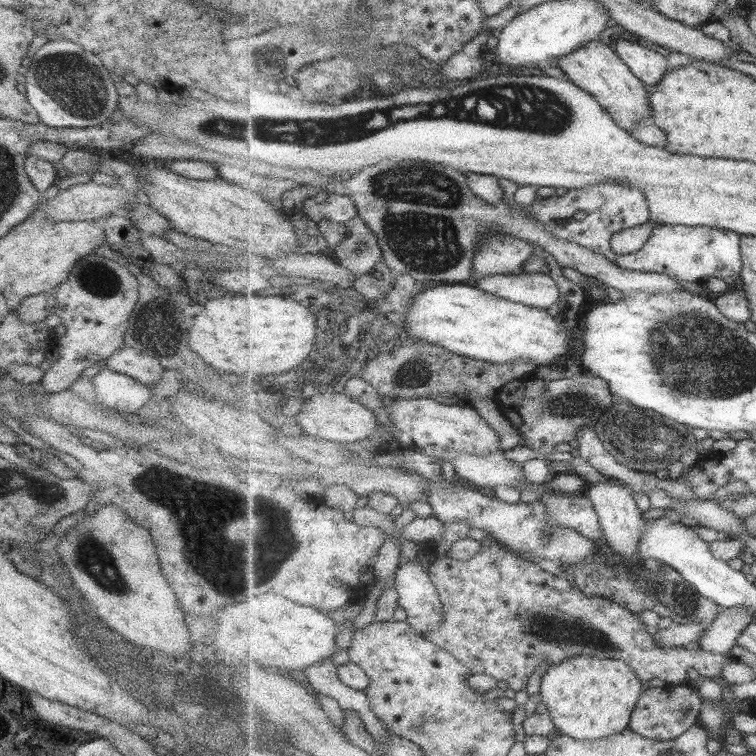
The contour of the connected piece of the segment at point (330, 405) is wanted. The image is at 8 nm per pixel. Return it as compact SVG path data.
M320 394L320 396L310 398L298 418L300 418L300 424L310 434L322 436L328 440L336 440L336 442L344 442L344 444L368 440L381 428L377 412L373 412L371 408L361 402L354 402L352 398L348 398L344 394Z

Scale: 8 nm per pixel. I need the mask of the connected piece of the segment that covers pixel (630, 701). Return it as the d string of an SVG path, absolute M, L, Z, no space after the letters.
M578 655L550 668L542 678L540 692L562 734L584 741L602 740L631 728L644 682L634 667L622 659Z

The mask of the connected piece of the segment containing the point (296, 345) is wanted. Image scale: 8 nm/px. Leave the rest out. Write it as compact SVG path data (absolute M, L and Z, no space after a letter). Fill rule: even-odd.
M232 296L216 298L204 304L204 312L196 316L190 328L189 347L202 354L218 370L238 370L238 374L278 374L278 370L294 370L310 358L318 340L318 316L296 298L286 296Z

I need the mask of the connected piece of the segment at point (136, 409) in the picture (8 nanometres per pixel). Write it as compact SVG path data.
M101 365L92 381L95 385L97 406L108 406L119 412L142 414L147 405L152 405L155 387L142 384L111 368Z

